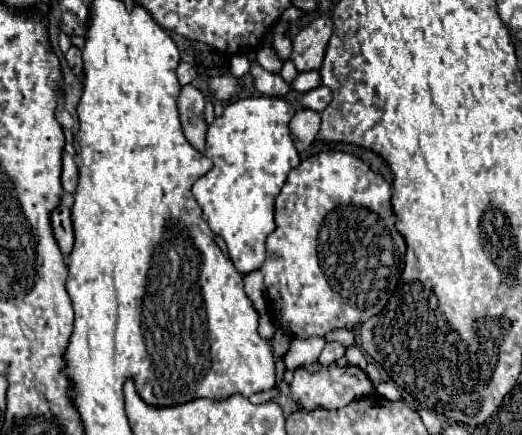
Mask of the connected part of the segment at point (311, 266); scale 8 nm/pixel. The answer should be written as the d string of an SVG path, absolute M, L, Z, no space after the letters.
M334 150L320 152L316 156L310 156L310 158L302 160L300 166L296 166L288 174L280 194L276 196L276 230L266 240L266 260L260 266L260 272L264 274L266 294L268 294L268 300L270 300L270 306L272 306L270 308L272 318L288 336L308 338L308 336L324 336L326 332L330 332L334 328L352 328L356 324L362 324L370 316L378 314L386 306L388 298L392 296L392 292L398 284L400 272L404 268L404 252L406 252L404 238L394 226L396 218L394 218L394 212L392 212L390 198L392 198L392 186L380 174L374 174L362 160L358 160L356 156L346 154L346 152L334 152Z

